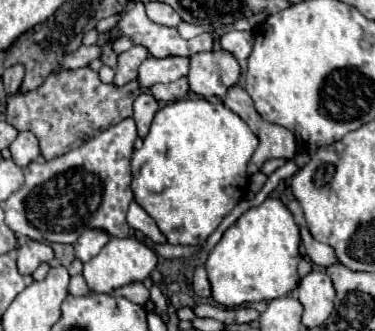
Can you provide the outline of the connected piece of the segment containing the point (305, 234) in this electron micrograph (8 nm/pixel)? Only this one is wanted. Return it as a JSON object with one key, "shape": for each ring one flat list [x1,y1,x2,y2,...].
{"shape":[[301,227,301,241,303,241,303,245,305,245,305,251,307,251,309,259,311,259,315,265,329,267,329,265,335,265,335,263,337,263,337,255,333,255,333,247,315,241,315,239,311,237,311,233,307,231,307,227]]}

